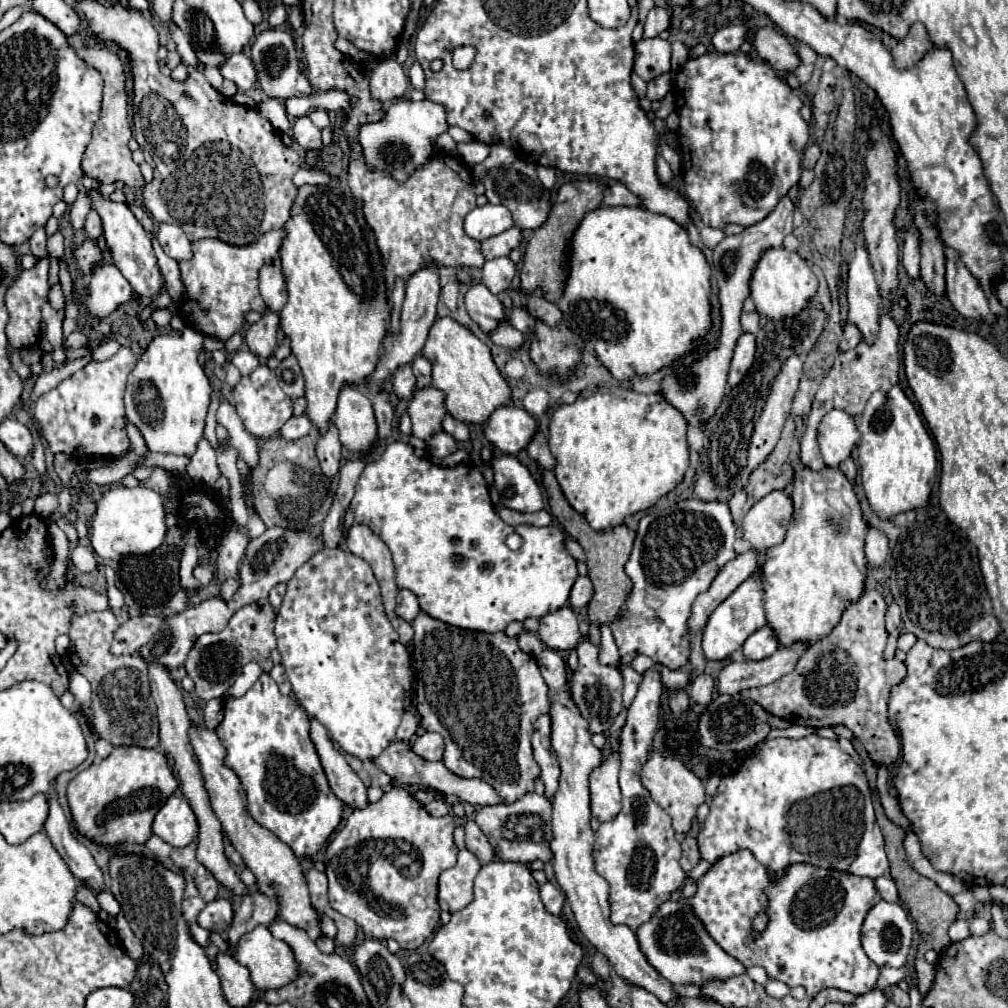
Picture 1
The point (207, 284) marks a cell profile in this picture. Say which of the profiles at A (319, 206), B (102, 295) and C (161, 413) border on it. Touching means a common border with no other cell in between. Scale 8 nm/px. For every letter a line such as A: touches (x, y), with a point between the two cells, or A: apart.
A: touches (281, 242)
B: apart
C: touches (196, 329)

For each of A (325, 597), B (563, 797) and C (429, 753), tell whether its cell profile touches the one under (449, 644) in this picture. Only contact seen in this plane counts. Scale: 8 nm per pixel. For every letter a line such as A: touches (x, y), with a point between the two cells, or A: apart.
A: touches (412, 670)
B: touches (544, 682)
C: touches (442, 738)

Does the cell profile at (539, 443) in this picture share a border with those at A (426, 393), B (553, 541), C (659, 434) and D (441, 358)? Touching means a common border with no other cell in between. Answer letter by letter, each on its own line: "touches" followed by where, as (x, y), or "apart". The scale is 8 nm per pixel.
A: apart
B: apart
C: touches (550, 450)
D: apart

